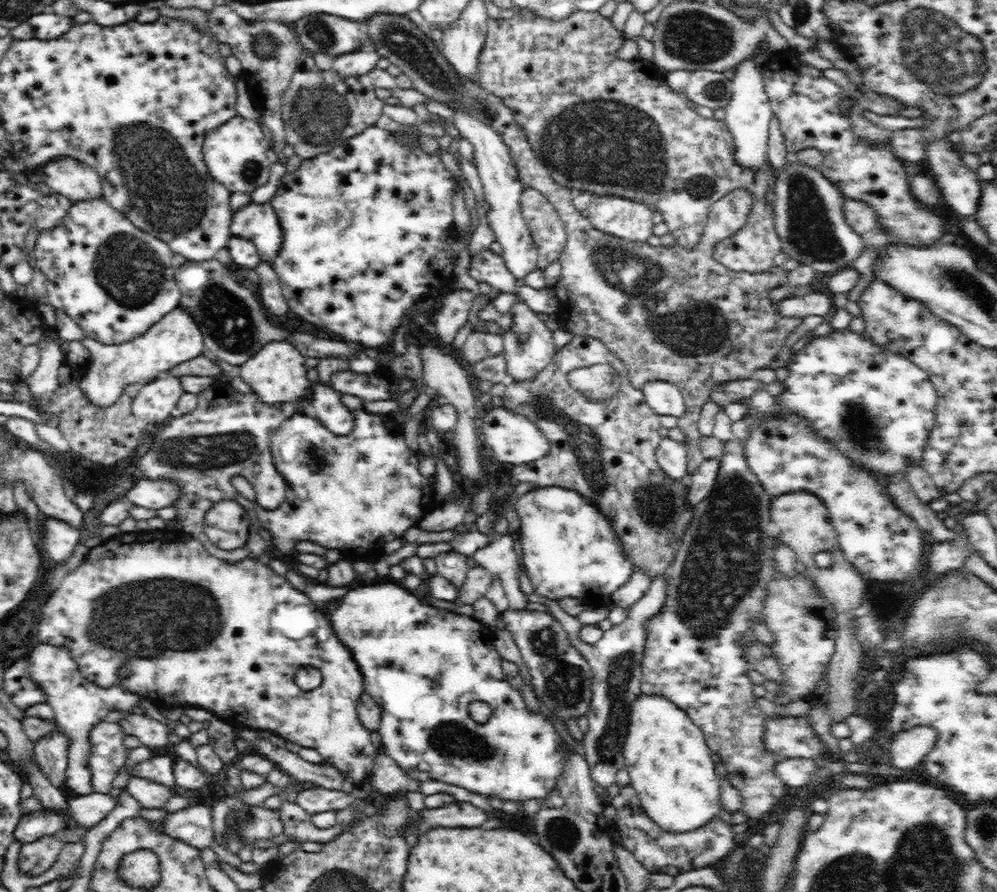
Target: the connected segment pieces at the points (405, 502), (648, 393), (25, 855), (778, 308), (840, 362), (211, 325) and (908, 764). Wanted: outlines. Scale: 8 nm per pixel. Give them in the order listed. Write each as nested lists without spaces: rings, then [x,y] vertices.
[[[364,408],[349,409],[349,414],[352,414],[352,428],[346,434],[334,434],[318,417],[312,412],[301,411],[292,414],[291,418],[284,419],[280,422],[280,426],[276,428],[275,433],[271,436],[271,449],[274,462],[278,472],[286,481],[287,491],[285,501],[280,503],[279,507],[274,510],[267,510],[258,504],[255,504],[255,511],[259,520],[258,524],[264,529],[269,529],[273,535],[274,547],[277,547],[284,554],[294,552],[295,543],[301,539],[316,542],[320,546],[326,548],[334,548],[334,550],[350,550],[356,556],[364,556],[364,558],[378,557],[379,552],[376,552],[380,546],[385,546],[384,542],[400,539],[404,532],[411,526],[415,526],[416,522],[422,518],[427,512],[436,508],[436,494],[433,489],[433,481],[426,478],[418,468],[418,457],[414,454],[414,444],[404,438],[399,426],[389,416],[380,414],[371,414]]]
[[[664,380],[648,381],[642,388],[645,403],[658,415],[684,417],[687,404],[684,403],[683,393],[674,383]]]
[[[46,835],[18,846],[18,867],[25,875],[40,876],[58,860],[64,841],[59,835]]]
[[[810,292],[774,301],[775,313],[780,318],[803,319],[806,316],[824,316],[830,312],[832,298],[827,293]]]
[[[847,328],[842,332],[831,332],[826,336],[810,340],[804,348],[791,355],[791,359],[786,367],[789,369],[789,374],[783,382],[784,392],[781,394],[781,397],[778,397],[778,401],[784,407],[784,415],[788,413],[804,415],[804,417],[813,422],[813,425],[819,430],[822,436],[825,436],[830,442],[835,442],[836,446],[839,446],[840,450],[843,450],[844,454],[856,460],[862,467],[872,471],[878,477],[881,476],[882,472],[890,472],[890,470],[891,472],[894,472],[894,470],[904,471],[904,466],[910,460],[920,460],[926,436],[928,436],[928,432],[930,432],[930,428],[932,428],[932,424],[934,423],[936,387],[929,379],[928,373],[919,366],[916,366],[916,363],[900,356],[898,353],[890,352],[869,342],[862,333],[855,334]]]
[[[218,260],[186,261],[176,274],[182,289],[179,303],[188,307],[204,335],[204,352],[233,365],[246,362],[258,348],[273,339],[282,339],[287,332],[266,321],[265,309],[248,288],[228,278],[225,264]]]
[[[916,727],[915,729],[896,735],[896,741],[890,746],[890,764],[908,770],[914,768],[922,761],[935,742],[936,733],[928,727]]]

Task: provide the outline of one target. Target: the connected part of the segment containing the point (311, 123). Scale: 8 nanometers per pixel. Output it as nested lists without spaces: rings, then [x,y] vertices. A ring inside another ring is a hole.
[[[303,48],[298,56],[297,68],[290,78],[290,84],[280,92],[280,116],[284,125],[284,142],[288,142],[296,154],[296,158],[310,158],[322,152],[328,152],[344,142],[344,138],[356,134],[362,127],[377,122],[382,113],[381,100],[374,94],[375,86],[367,74],[346,76],[337,71],[324,71],[318,67],[315,52]]]

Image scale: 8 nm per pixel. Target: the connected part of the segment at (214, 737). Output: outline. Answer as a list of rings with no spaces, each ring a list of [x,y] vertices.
[[[212,713],[212,718],[208,720],[207,732],[209,733],[208,743],[214,747],[218,757],[224,763],[232,763],[240,756],[237,736],[234,734],[233,726],[223,718]]]

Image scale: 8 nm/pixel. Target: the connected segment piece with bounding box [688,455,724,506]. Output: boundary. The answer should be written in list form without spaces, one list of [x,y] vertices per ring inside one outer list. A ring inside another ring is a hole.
[[[724,455],[714,459],[703,459],[699,467],[688,477],[689,499],[692,504],[698,504],[706,498],[715,484],[721,471]]]

